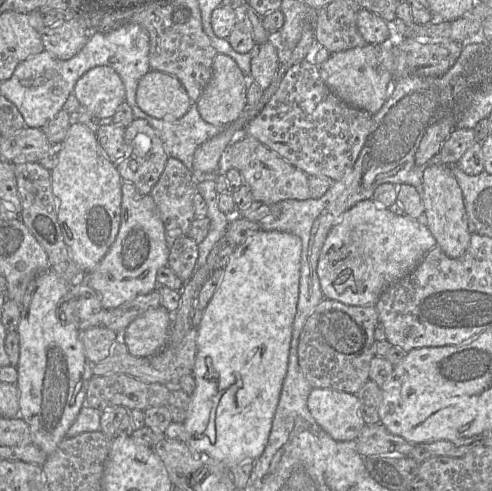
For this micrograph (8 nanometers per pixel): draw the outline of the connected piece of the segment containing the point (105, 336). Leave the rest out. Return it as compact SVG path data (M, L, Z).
M103 326L80 330L85 357L91 364L99 363L109 356L111 347L120 339L120 335Z

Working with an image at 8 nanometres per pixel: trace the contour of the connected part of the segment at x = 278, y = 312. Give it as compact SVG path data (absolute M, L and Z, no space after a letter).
M261 229L254 235L248 237L243 243L235 247L235 250L224 268L222 281L203 311L201 322L197 327L197 352L192 370L195 389L190 395L187 415L183 421L187 431L186 444L193 451L206 454L209 458L221 462L227 468L232 468L244 460L257 460L267 445L272 428L273 417L288 369L293 323L299 299L301 252L301 239L292 233L264 231Z

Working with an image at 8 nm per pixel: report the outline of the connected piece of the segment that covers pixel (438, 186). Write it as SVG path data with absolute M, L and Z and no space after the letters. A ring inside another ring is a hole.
M436 159L424 167L421 197L427 227L435 238L437 246L450 258L461 257L469 246L471 232L462 190L451 171L451 166Z

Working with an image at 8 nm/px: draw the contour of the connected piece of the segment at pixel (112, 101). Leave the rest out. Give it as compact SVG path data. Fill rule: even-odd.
M96 66L76 82L74 95L101 122L111 120L125 101L125 88L120 76L109 66Z

